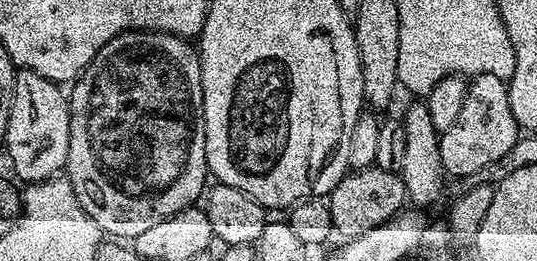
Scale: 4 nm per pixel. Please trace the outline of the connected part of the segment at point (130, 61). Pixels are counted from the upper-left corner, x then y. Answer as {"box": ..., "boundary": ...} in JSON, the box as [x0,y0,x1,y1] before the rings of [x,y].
{"box":[64,30,208,240],"boundary":[[[123,30],[121,34],[116,35],[112,40],[108,40],[108,44],[104,44],[104,48],[100,48],[100,52],[96,52],[96,56],[82,70],[82,75],[75,78],[68,90],[70,100],[70,135],[68,136],[68,156],[66,157],[66,165],[64,167],[65,177],[70,179],[76,200],[80,200],[80,208],[84,208],[84,212],[88,216],[92,216],[92,220],[96,220],[96,224],[102,230],[103,235],[109,236],[114,240],[132,240],[136,236],[140,236],[140,232],[152,228],[155,224],[161,224],[162,221],[168,220],[172,216],[182,213],[183,210],[189,210],[195,205],[194,202],[203,197],[204,191],[207,189],[208,171],[206,169],[206,137],[204,136],[204,108],[202,107],[202,61],[198,58],[198,51],[187,39],[176,36],[175,34],[165,34],[163,30]]]}

